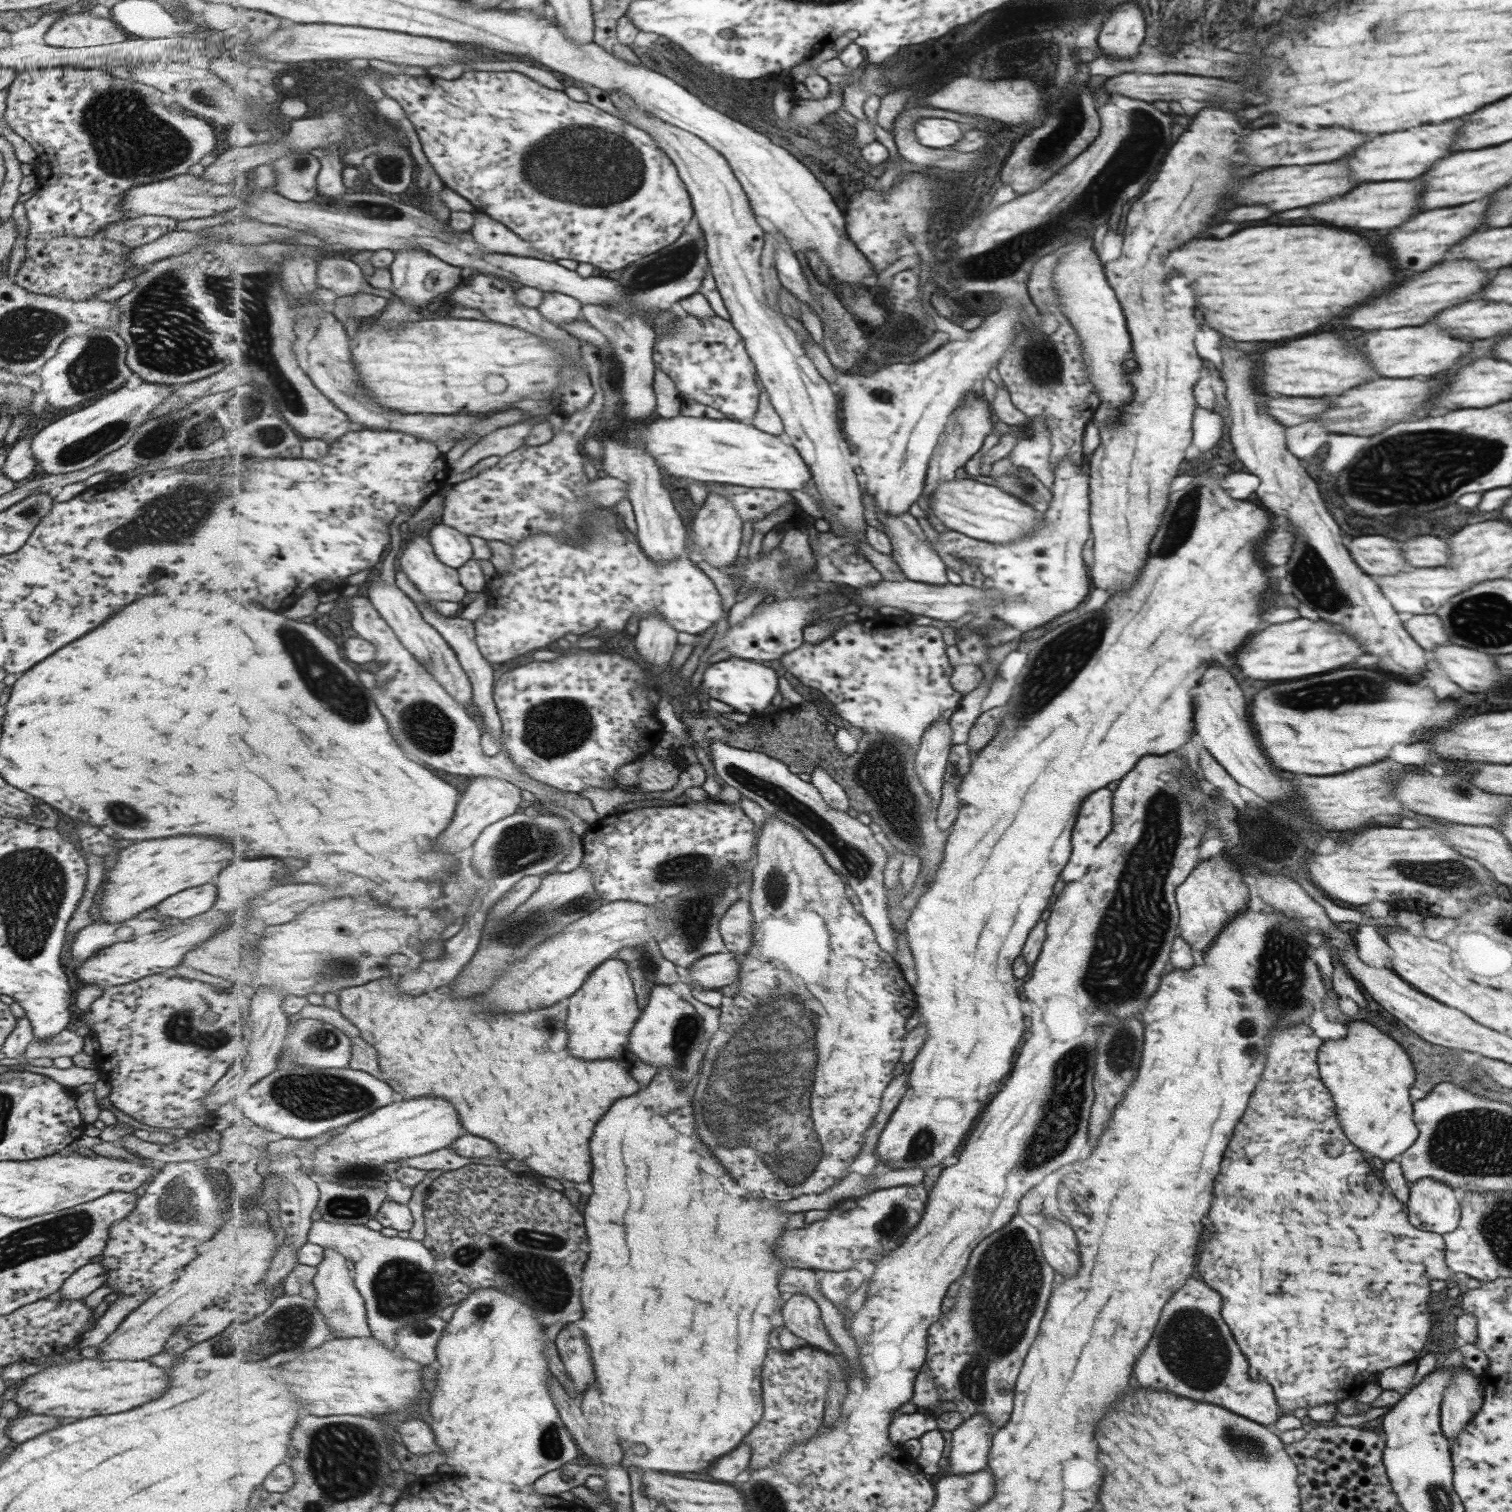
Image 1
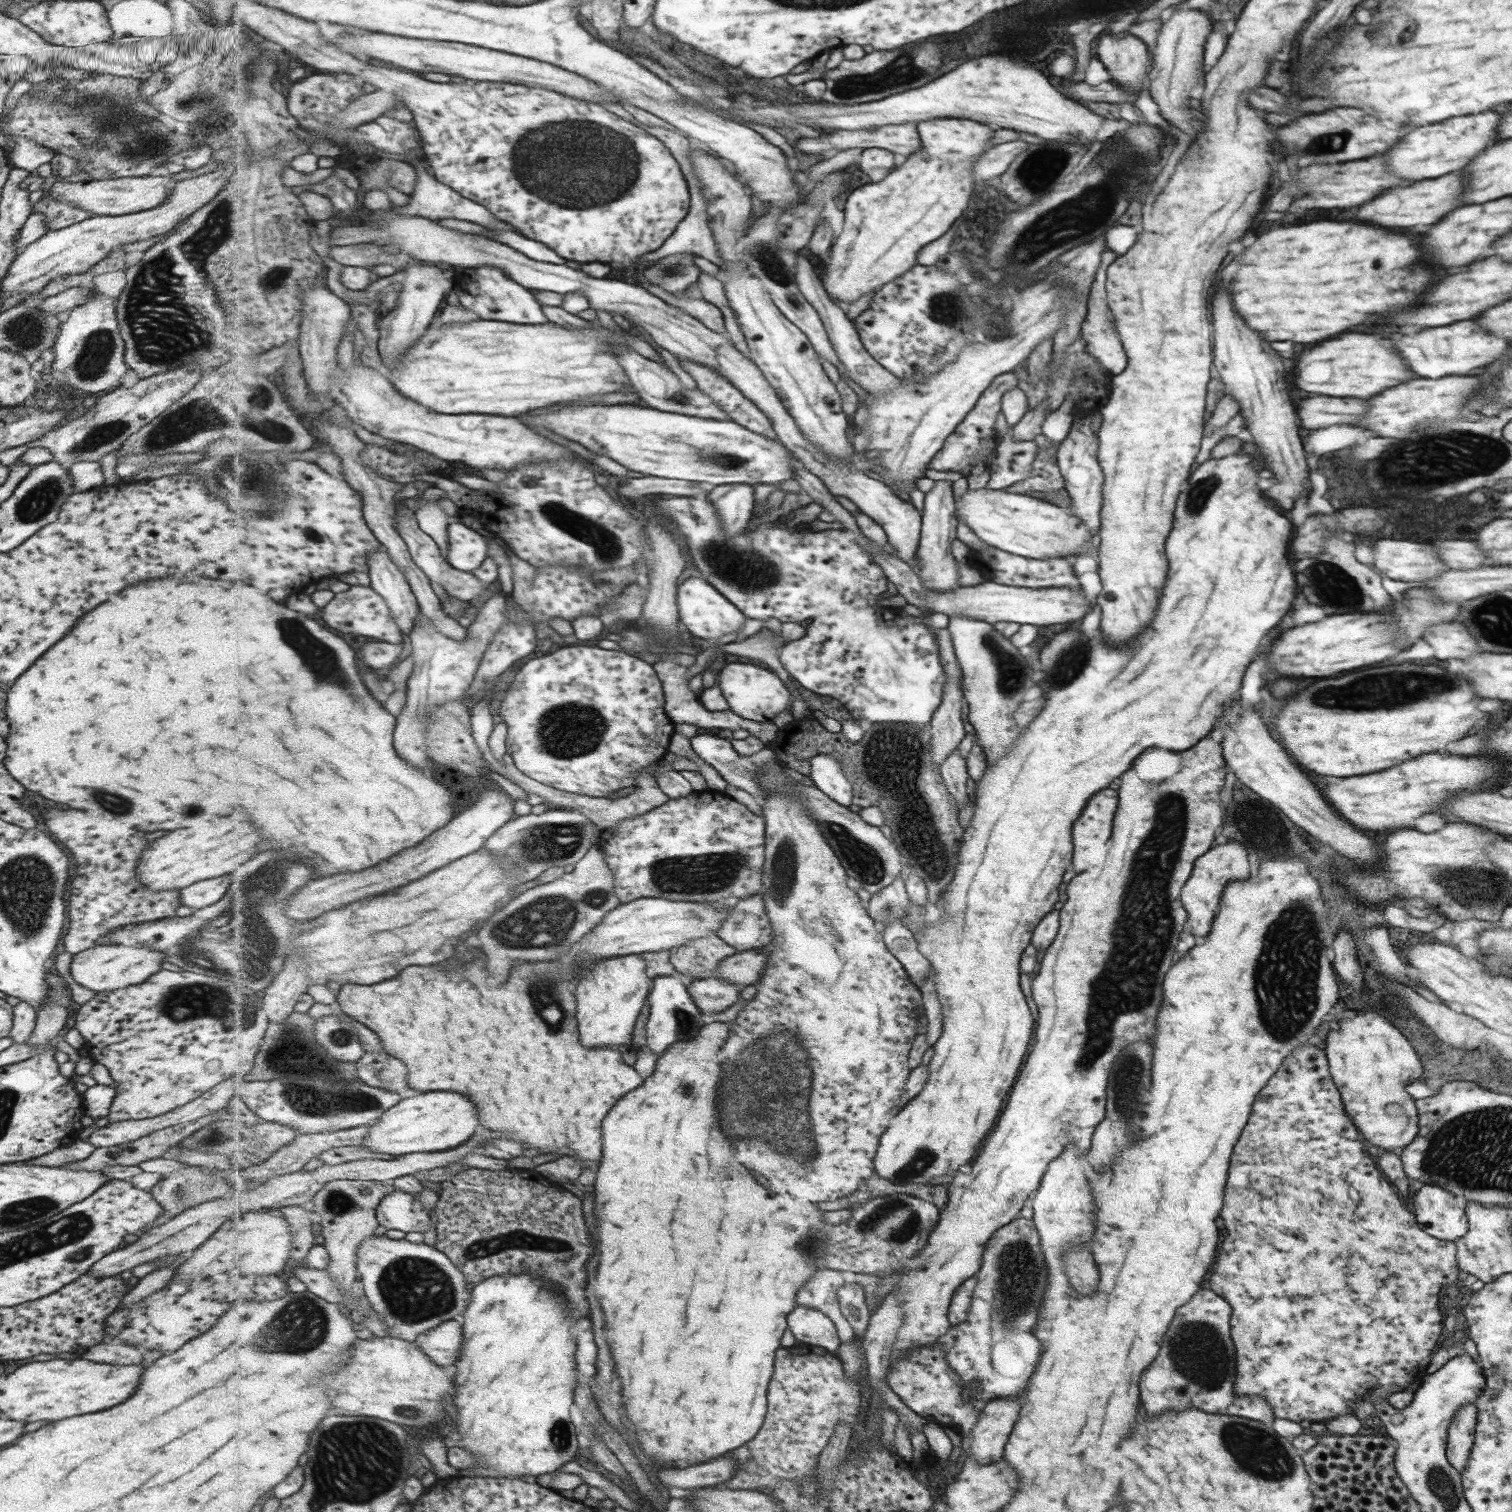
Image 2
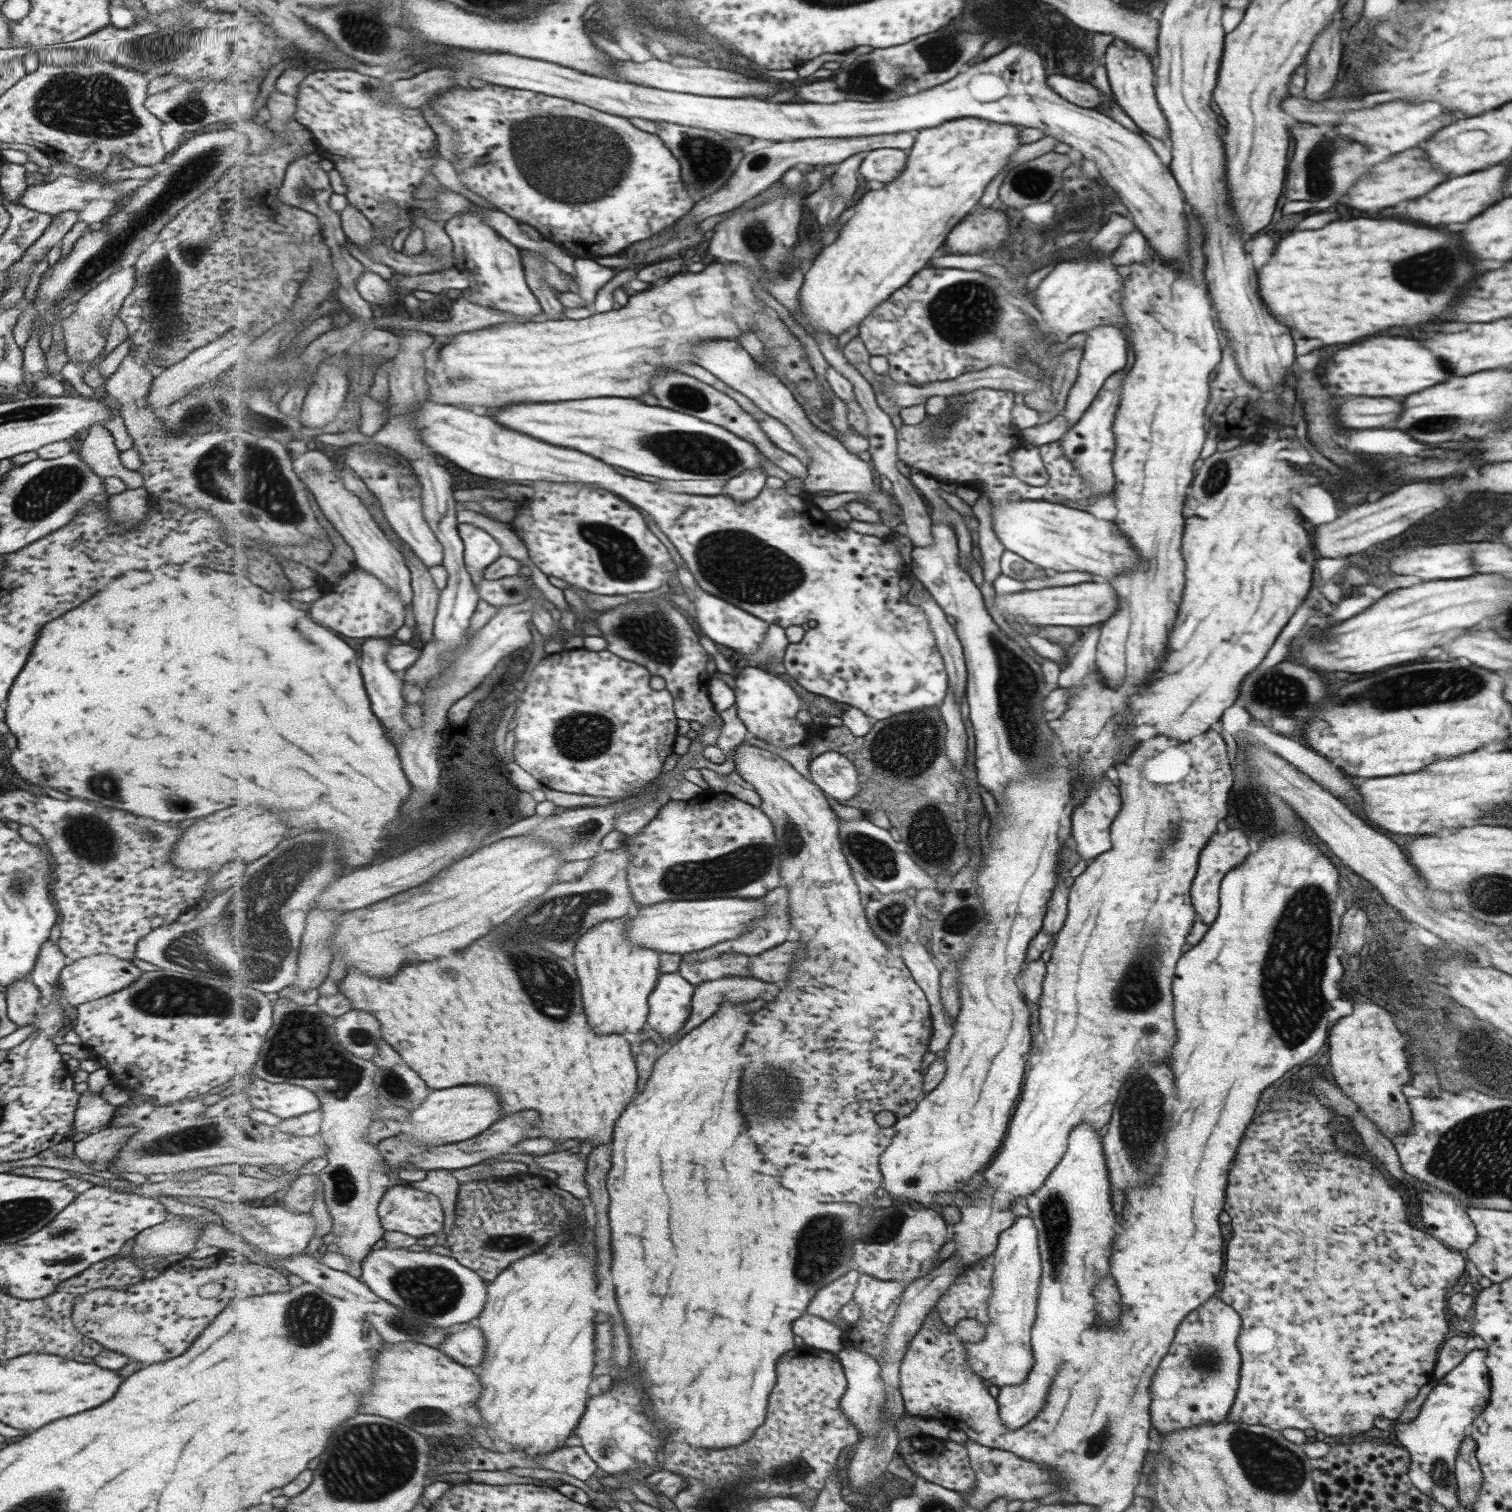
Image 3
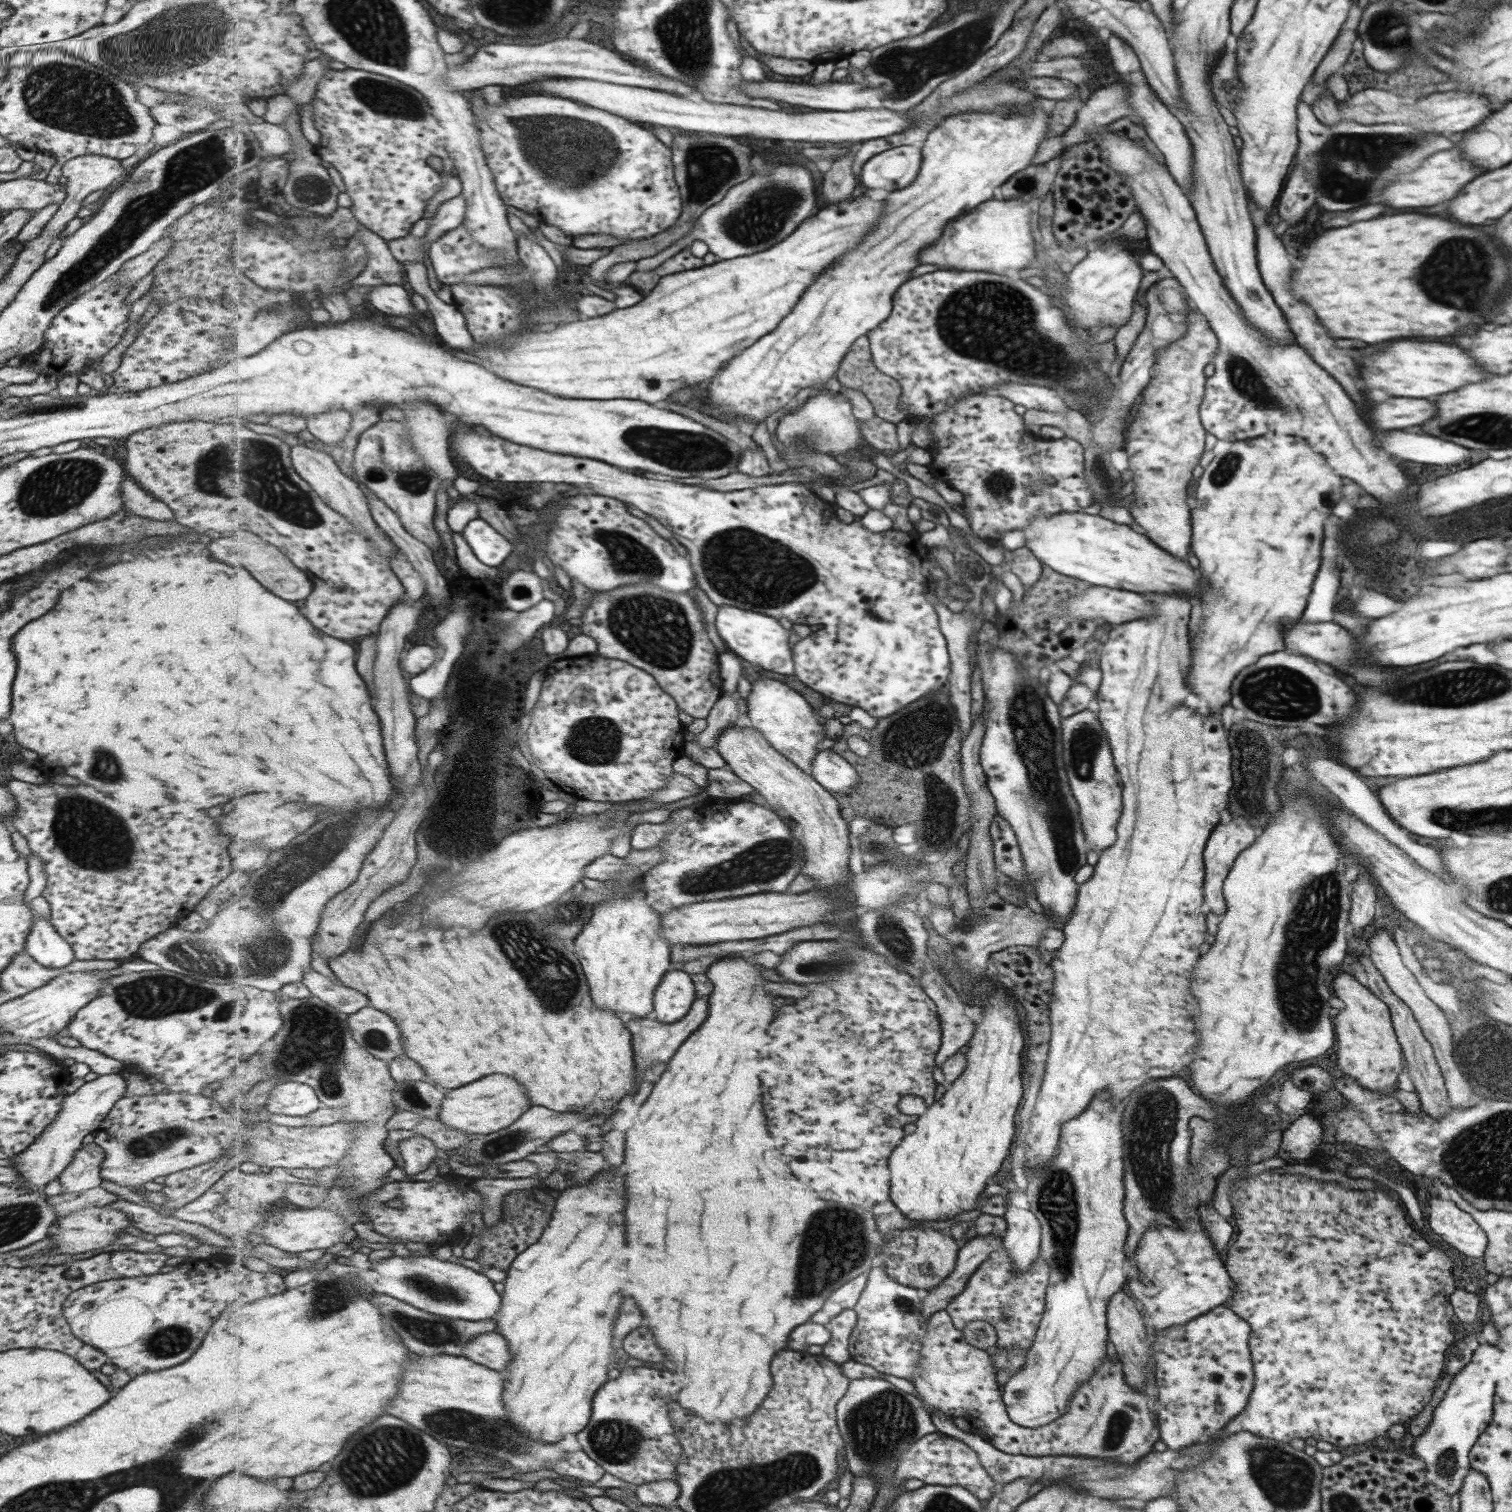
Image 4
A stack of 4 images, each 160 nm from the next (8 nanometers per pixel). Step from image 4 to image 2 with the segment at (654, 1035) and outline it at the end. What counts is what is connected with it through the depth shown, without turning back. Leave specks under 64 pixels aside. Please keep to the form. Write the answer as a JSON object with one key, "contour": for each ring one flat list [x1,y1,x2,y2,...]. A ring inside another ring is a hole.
{"contour":[[715,976,695,979,689,984,690,996,706,1015,723,1012,741,1000,742,985,736,985],[739,996,739,998,737,998]]}

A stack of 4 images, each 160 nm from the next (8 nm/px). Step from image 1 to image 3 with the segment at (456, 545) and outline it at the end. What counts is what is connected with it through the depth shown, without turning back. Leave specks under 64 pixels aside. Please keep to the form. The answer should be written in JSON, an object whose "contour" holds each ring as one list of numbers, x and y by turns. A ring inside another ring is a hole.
{"contour":[[461,523,459,532,465,543,464,559,472,579,484,576,486,569,504,554,501,544,489,532,473,524]]}

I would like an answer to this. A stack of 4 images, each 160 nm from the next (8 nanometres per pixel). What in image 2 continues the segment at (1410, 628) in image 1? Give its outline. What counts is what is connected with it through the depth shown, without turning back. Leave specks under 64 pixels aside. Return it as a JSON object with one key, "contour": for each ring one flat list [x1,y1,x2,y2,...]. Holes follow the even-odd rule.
{"contour":[[1436,624,1424,632,1423,639,1435,648,1435,658,1467,658,1471,654,1479,654,1481,648,1477,641,1461,626,1461,624]]}

